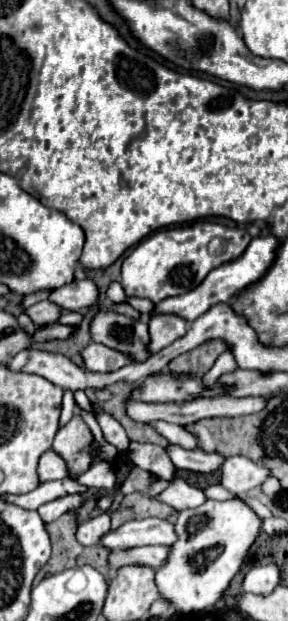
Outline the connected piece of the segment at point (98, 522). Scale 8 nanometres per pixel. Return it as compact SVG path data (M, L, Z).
M100 513L88 521L84 521L80 527L78 527L78 533L76 533L76 539L82 543L82 545L98 545L100 539L104 535L110 533L110 515L108 513Z

